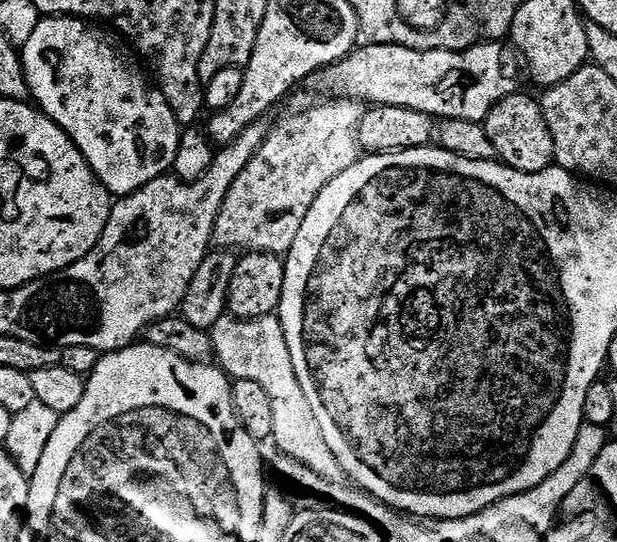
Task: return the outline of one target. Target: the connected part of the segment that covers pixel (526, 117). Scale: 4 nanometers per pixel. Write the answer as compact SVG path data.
M512 92L501 99L485 120L489 140L493 140L498 161L526 174L552 169L555 162L553 136L545 124L542 105L527 94Z

